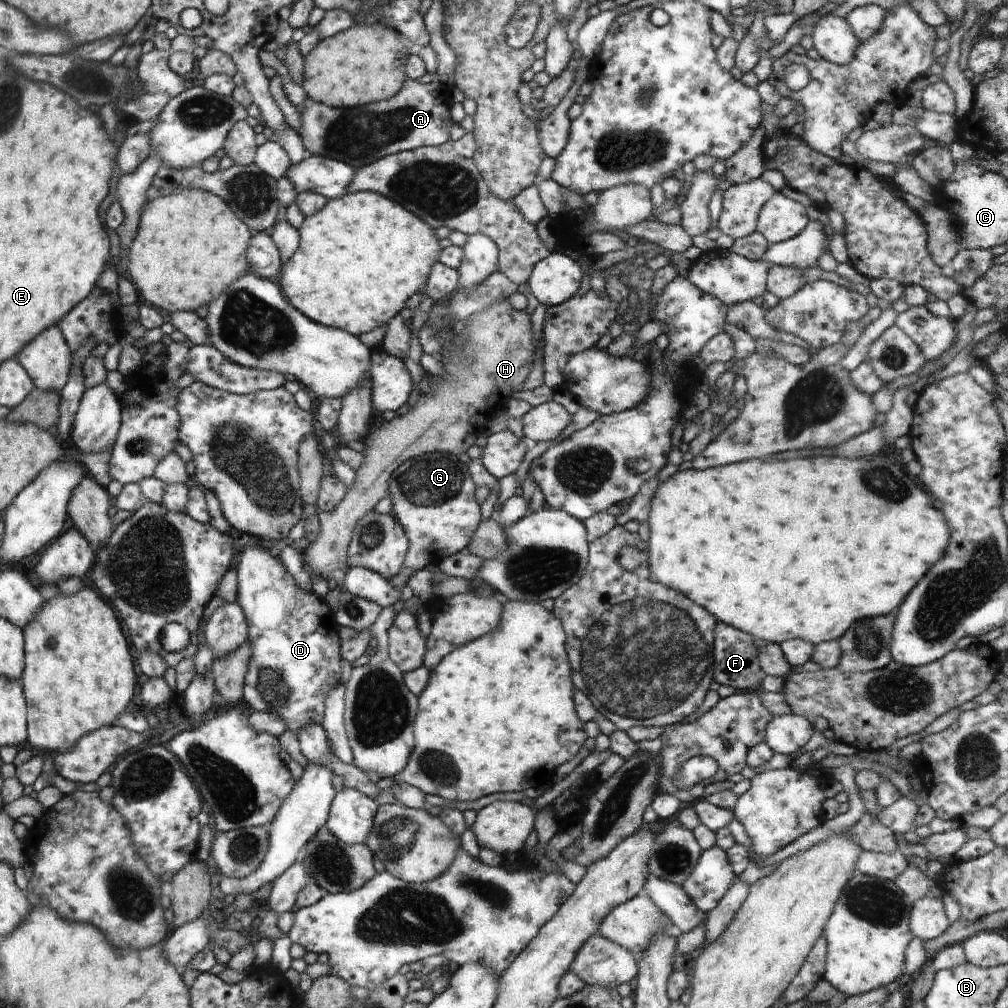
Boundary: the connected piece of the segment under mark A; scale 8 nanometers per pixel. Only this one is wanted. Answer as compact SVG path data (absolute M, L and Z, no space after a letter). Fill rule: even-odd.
M436 74L433 81L421 84L416 80L407 78L398 94L392 98L368 103L362 107L329 107L325 104L315 103L306 98L306 110L301 113L302 129L298 132L305 146L306 155L322 155L334 160L348 163L351 167L360 167L376 162L386 155L397 152L411 151L421 146L440 146L450 141L450 129L454 124L450 117L453 86L440 81Z

